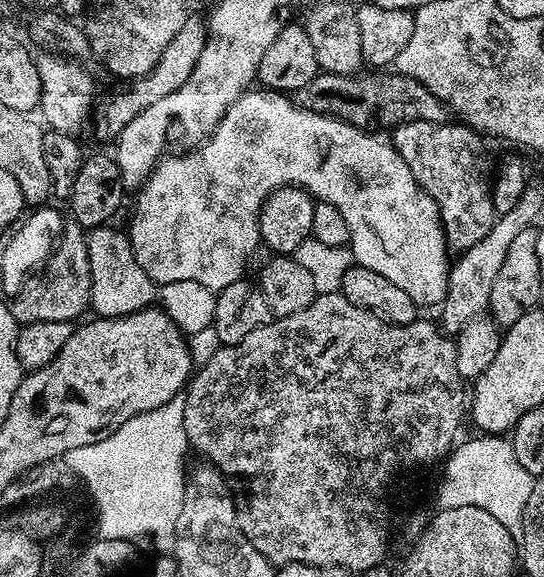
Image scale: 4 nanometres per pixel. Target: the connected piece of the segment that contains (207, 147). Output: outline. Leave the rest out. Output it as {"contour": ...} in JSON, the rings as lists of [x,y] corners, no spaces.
{"contour":[[[250,89],[233,102],[231,109],[227,109],[223,121],[219,123],[213,134],[204,143],[189,149],[186,155],[169,153],[162,158],[161,162],[157,164],[157,168],[136,192],[136,195],[138,194],[137,204],[133,207],[133,220],[129,223],[129,239],[127,235],[128,246],[132,247],[135,261],[139,261],[143,273],[147,273],[147,277],[151,277],[151,281],[158,285],[179,281],[195,281],[214,293],[223,290],[227,285],[242,279],[246,274],[245,266],[248,265],[253,250],[261,243],[259,217],[262,205],[269,200],[269,196],[278,191],[278,188],[303,187],[313,196],[314,200],[335,205],[335,209],[339,209],[339,213],[343,213],[343,221],[347,221],[347,229],[349,230],[349,247],[353,252],[354,260],[360,266],[371,269],[382,277],[387,277],[387,281],[393,282],[394,285],[399,285],[399,289],[403,289],[407,293],[407,297],[411,297],[411,301],[417,303],[418,308],[425,309],[425,307],[433,306],[436,308],[444,303],[449,293],[451,248],[449,242],[445,240],[441,214],[435,201],[417,184],[411,169],[407,169],[407,161],[403,161],[401,154],[396,151],[392,142],[384,134],[361,131],[355,125],[345,123],[341,119],[332,119],[330,115],[320,115],[314,111],[309,111],[294,100],[293,104],[289,99],[292,98],[288,94],[279,91]]]}

